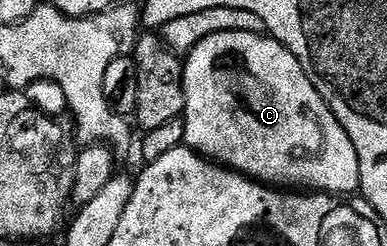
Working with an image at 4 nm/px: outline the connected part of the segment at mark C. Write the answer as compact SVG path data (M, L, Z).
M219 32L213 36L199 41L193 51L184 56L183 66L185 69L185 141L184 146L190 147L206 159L220 163L221 166L229 168L230 171L237 171L248 179L256 179L258 183L264 183L274 189L304 189L309 193L320 193L322 195L339 195L349 197L360 188L361 174L359 173L359 157L355 153L355 145L351 145L351 137L339 125L335 113L323 101L323 97L311 85L303 65L295 58L281 42L268 34L256 35L251 32Z

